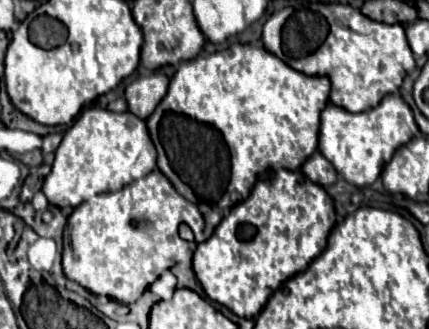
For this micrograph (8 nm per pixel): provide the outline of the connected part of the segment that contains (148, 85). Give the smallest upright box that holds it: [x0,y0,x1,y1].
[126,73,168,119]

